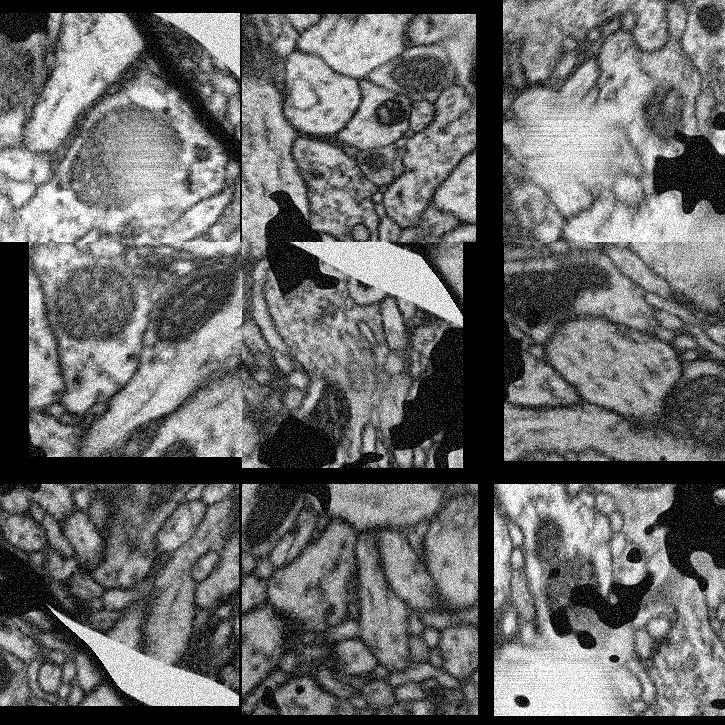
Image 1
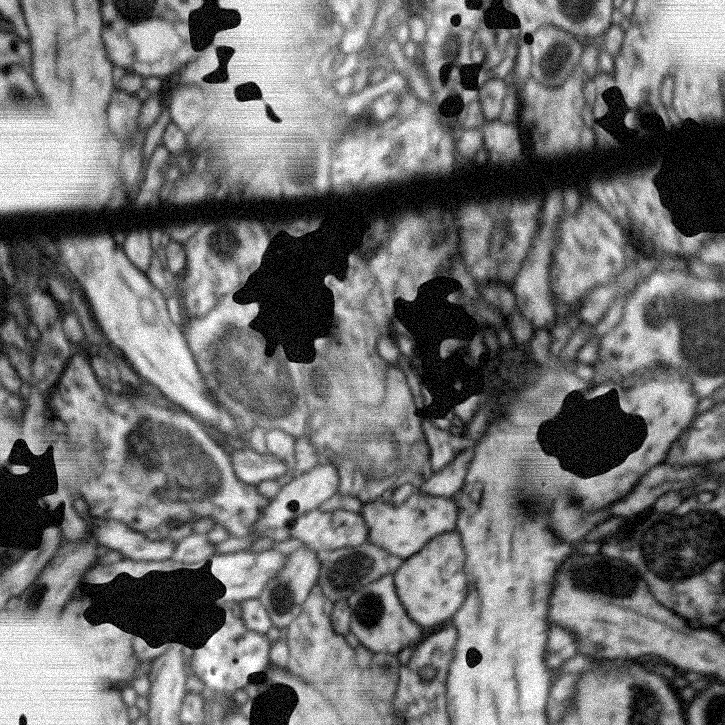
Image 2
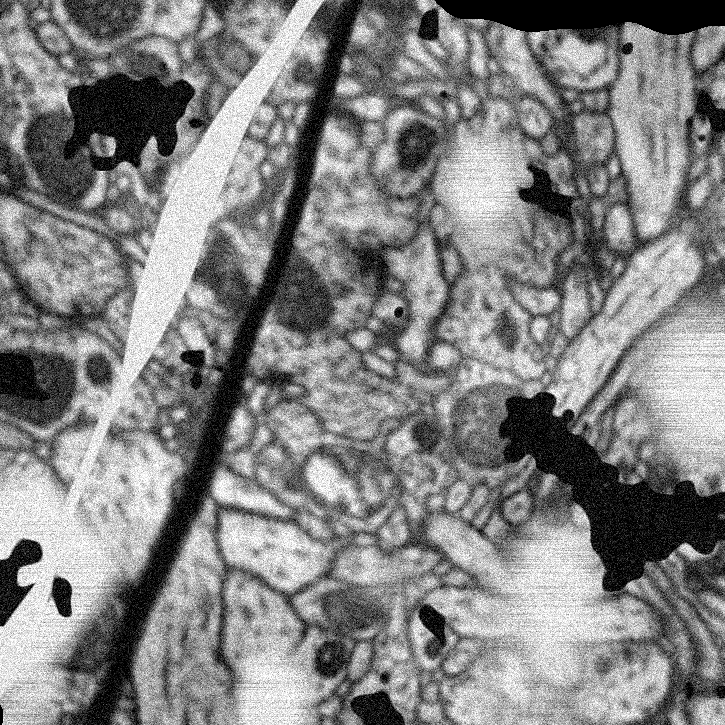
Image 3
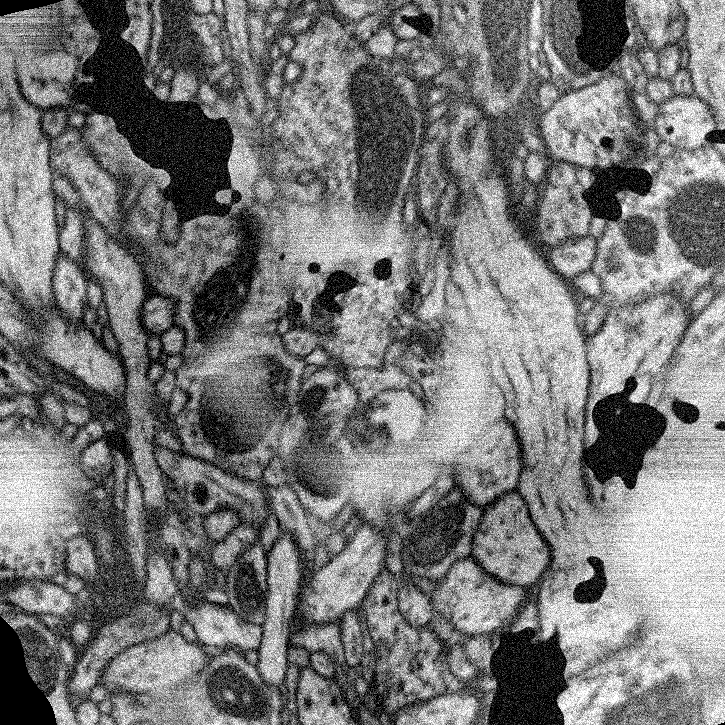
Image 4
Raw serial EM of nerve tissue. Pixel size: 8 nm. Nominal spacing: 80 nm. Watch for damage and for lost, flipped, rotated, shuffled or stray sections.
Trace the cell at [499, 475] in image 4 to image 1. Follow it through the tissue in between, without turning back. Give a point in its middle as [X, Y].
[357, 48]

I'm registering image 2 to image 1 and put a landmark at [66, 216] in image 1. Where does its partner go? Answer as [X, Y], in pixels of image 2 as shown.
[237, 511]

